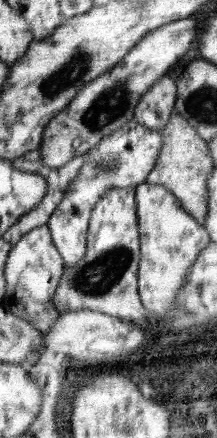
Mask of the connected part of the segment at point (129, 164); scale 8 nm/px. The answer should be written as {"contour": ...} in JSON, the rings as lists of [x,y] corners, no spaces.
{"contour":[[[132,120],[86,152],[88,154],[86,161],[82,163],[78,175],[70,181],[62,201],[51,214],[51,220],[47,222],[55,246],[62,251],[64,262],[68,263],[68,267],[76,265],[87,256],[87,233],[90,232],[91,214],[99,204],[100,198],[110,188],[128,188],[147,180],[162,147],[161,136],[158,130],[148,129],[138,121]]]}

